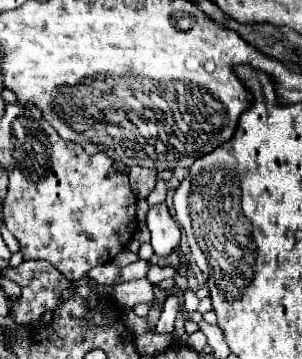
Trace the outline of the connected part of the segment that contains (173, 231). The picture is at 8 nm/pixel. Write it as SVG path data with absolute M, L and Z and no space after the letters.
M160 202L148 210L148 230L152 234L152 248L158 256L170 254L180 244L180 228L170 216L166 202Z

